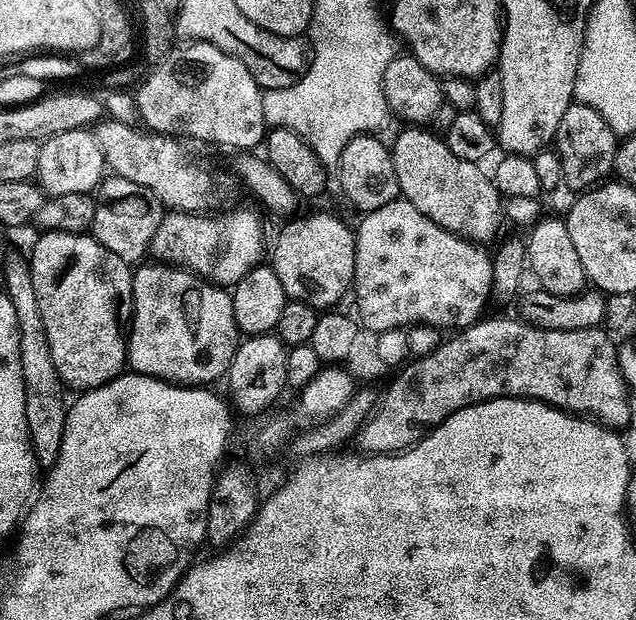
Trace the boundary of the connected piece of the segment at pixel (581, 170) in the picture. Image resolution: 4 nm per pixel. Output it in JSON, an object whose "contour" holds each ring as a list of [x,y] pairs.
{"contour":[[[573,101],[566,109],[566,113],[562,113],[562,121],[558,121],[558,133],[554,140],[555,150],[559,152],[560,160],[563,161],[565,186],[579,193],[607,178],[614,169],[617,142],[616,132],[610,129],[610,125],[606,125],[598,109]]]}

